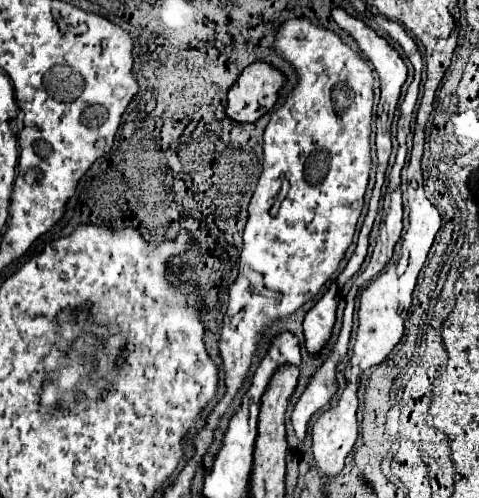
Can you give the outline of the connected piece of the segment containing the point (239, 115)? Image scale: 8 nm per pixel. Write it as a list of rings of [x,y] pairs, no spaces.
[[[270,63],[248,65],[228,91],[228,117],[238,123],[254,123],[278,103],[284,85],[286,75]]]

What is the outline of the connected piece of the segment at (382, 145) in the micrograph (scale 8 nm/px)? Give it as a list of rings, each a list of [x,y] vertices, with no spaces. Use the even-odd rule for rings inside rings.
[[[332,9],[332,17],[334,21],[350,33],[350,37],[356,41],[358,49],[362,51],[362,55],[374,65],[378,77],[380,77],[380,91],[382,91],[382,97],[378,101],[378,117],[376,117],[376,153],[378,157],[382,157],[382,161],[378,163],[378,175],[376,175],[376,185],[374,185],[374,191],[372,191],[372,197],[370,197],[370,207],[368,207],[368,215],[364,219],[364,227],[372,227],[374,219],[376,219],[376,211],[378,211],[378,199],[380,199],[380,187],[384,183],[384,169],[386,169],[386,163],[388,163],[388,157],[390,157],[390,151],[392,151],[392,143],[390,143],[390,125],[392,125],[392,119],[394,119],[394,111],[396,111],[396,105],[398,105],[398,99],[400,99],[400,91],[402,91],[402,85],[406,83],[406,63],[402,61],[402,57],[398,55],[398,51],[384,39],[380,37],[376,31],[372,31],[362,19],[358,17],[352,17],[348,15],[344,9]]]

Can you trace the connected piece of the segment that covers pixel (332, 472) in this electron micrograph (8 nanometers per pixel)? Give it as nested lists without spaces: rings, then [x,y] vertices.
[[[350,385],[342,393],[340,401],[334,407],[326,409],[310,429],[312,441],[314,441],[314,447],[312,447],[314,459],[316,459],[318,467],[324,471],[324,475],[330,477],[330,479],[334,479],[342,473],[344,459],[348,457],[348,453],[352,451],[352,447],[356,443],[356,437],[358,437],[358,417],[356,417],[356,413],[358,413],[358,387]]]

